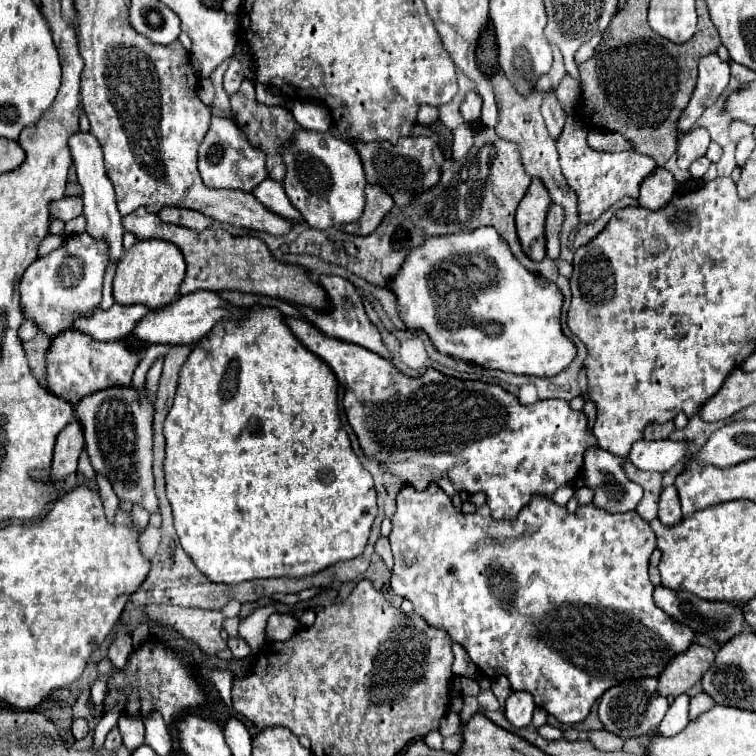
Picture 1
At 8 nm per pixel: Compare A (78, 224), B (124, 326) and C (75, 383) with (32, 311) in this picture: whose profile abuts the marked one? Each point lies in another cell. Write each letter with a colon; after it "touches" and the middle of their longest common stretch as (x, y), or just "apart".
A: touches (76, 233)
B: touches (83, 314)
C: touches (61, 331)

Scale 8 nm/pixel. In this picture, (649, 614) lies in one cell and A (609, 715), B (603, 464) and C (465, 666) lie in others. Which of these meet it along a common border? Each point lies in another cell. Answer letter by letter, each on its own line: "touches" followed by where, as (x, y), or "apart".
A: touches (626, 680)
B: touches (609, 512)
C: touches (468, 655)

